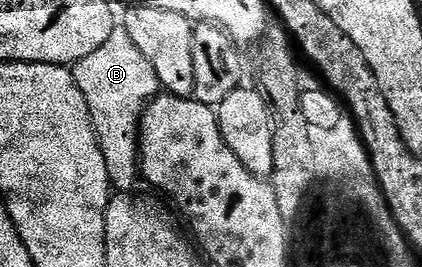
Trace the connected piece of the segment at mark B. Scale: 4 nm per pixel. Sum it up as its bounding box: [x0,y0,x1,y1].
[71,26,162,191]

